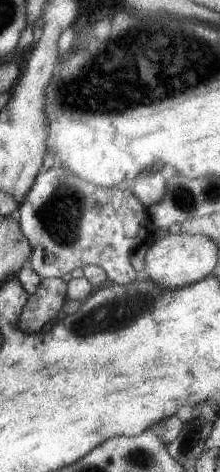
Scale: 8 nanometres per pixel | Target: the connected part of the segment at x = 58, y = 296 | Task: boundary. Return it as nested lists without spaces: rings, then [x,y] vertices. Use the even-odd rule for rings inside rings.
[[[59,277],[42,279],[37,290],[32,295],[28,295],[27,302],[19,315],[19,320],[17,320],[19,330],[25,331],[25,334],[35,334],[48,328],[61,318],[61,308],[67,300],[67,288],[68,282]]]

